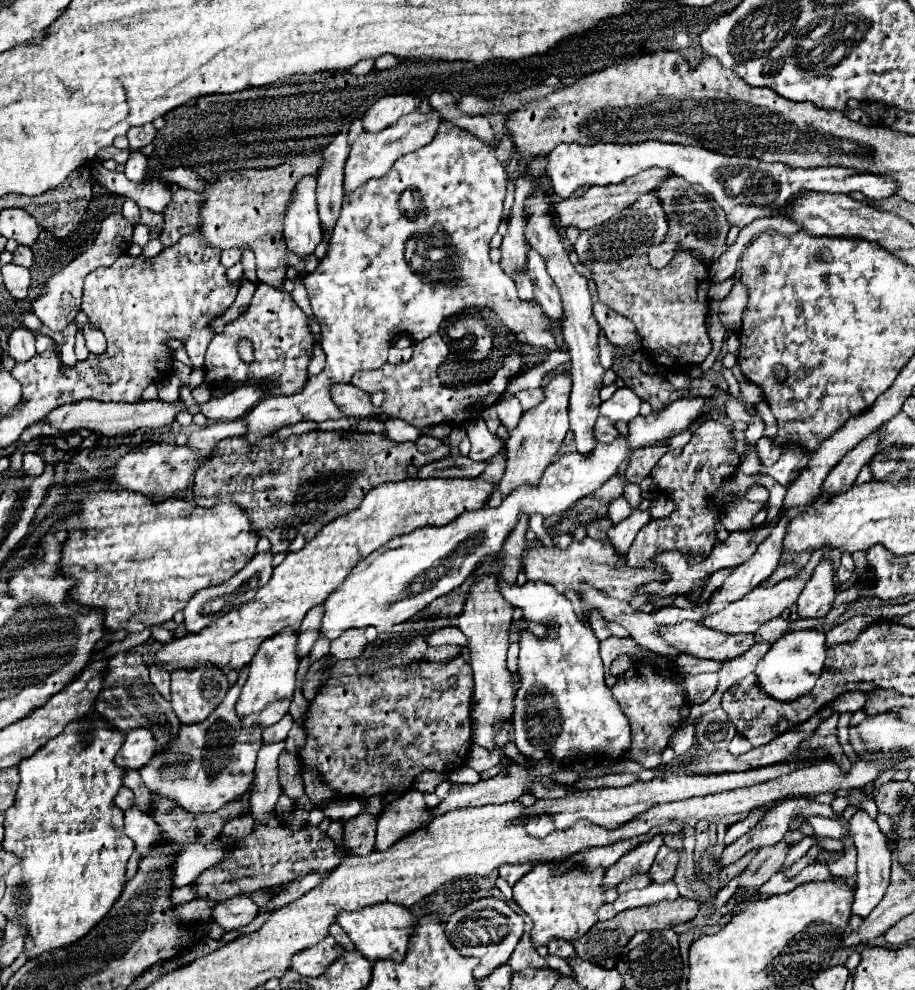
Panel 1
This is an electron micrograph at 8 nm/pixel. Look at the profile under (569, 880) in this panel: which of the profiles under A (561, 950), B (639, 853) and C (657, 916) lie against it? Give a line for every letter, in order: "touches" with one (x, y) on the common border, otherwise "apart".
A: touches (560, 939)
B: touches (602, 884)
C: touches (586, 932)

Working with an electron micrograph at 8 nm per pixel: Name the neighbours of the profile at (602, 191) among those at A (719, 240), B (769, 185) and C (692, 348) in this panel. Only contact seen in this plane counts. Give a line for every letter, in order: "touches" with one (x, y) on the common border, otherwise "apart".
A: touches (661, 183)
B: touches (632, 175)
C: touches (619, 212)

